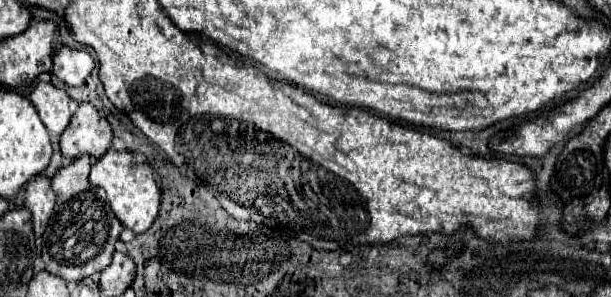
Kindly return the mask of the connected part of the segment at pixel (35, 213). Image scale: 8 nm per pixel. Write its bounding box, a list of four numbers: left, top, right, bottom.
[24,174,54,236]

